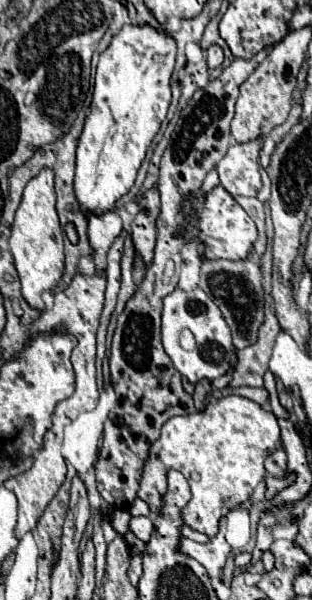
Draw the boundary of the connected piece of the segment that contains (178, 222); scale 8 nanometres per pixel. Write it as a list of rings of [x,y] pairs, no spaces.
[[[269,45],[269,49],[261,49],[257,57],[235,59],[215,81],[211,81],[203,89],[197,89],[193,99],[181,111],[181,119],[177,121],[171,141],[161,157],[161,175],[157,181],[157,191],[161,195],[161,213],[157,217],[159,235],[155,257],[145,273],[143,283],[137,287],[135,295],[127,301],[125,311],[119,315],[109,359],[111,383],[119,403],[109,411],[109,417],[105,421],[103,445],[95,463],[95,477],[101,497],[113,509],[127,509],[137,499],[141,473],[145,461],[149,459],[149,447],[153,441],[157,441],[163,423],[175,415],[191,415],[197,411],[193,405],[193,397],[187,395],[181,387],[181,373],[173,369],[173,363],[169,361],[169,355],[161,345],[161,301],[177,287],[183,265],[181,247],[185,243],[187,227],[191,221],[191,213],[187,213],[185,203],[195,201],[205,175],[215,169],[215,165],[233,145],[229,123],[233,119],[239,87],[269,55],[271,49],[273,45]]]

